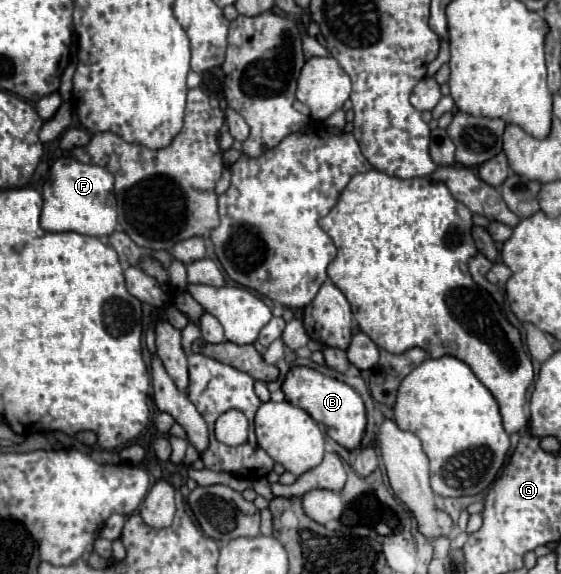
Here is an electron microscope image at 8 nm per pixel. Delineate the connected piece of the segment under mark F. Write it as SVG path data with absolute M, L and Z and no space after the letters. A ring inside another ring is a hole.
M60 157L44 183L44 207L40 213L40 227L46 231L74 231L82 235L102 237L116 227L116 205L112 201L114 175L100 165L86 165L72 157ZM110 199L110 205L104 201Z

